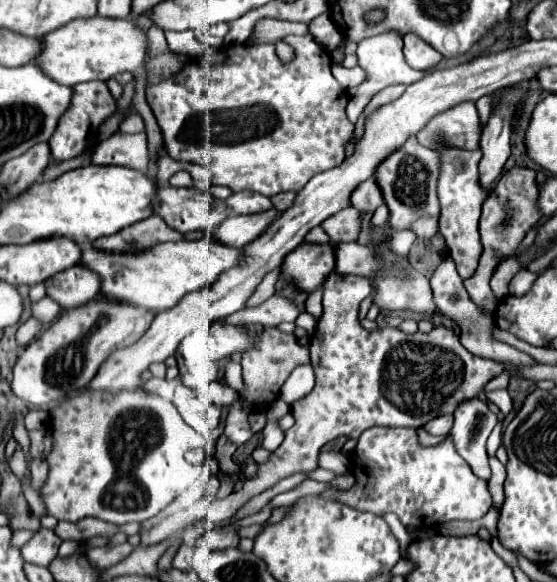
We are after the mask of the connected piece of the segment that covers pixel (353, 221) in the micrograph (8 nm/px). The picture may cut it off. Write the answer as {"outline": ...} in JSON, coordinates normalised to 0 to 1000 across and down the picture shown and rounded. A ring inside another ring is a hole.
{"outline":[[[636,356],[614,359],[603,369],[589,373],[575,390],[589,400],[592,414],[603,414],[603,418],[639,414],[646,400],[646,366]]]}

